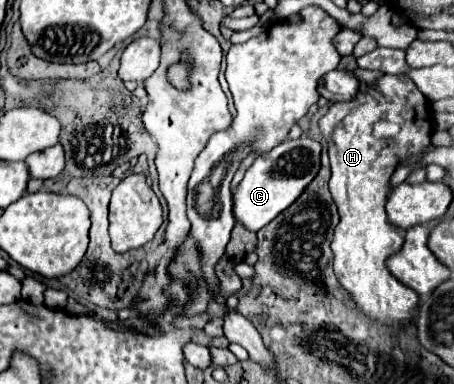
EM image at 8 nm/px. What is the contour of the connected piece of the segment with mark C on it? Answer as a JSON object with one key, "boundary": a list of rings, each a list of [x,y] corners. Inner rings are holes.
{"boundary":[[[302,135],[300,139],[282,141],[272,151],[258,155],[232,195],[236,221],[242,223],[248,231],[258,231],[288,205],[292,205],[292,201],[296,201],[312,177],[316,177],[320,169],[320,149],[320,143]]]}

